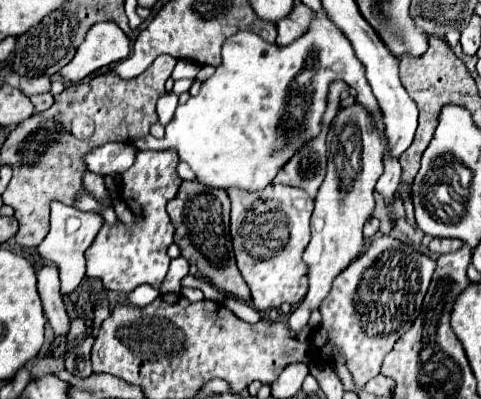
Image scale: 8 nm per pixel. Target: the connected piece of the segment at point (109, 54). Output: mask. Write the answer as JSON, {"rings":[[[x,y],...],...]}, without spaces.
{"rings":[[[115,22],[95,24],[83,44],[77,48],[71,64],[61,68],[61,78],[67,84],[81,82],[85,76],[97,72],[103,66],[119,62],[129,56],[129,38]]]}

